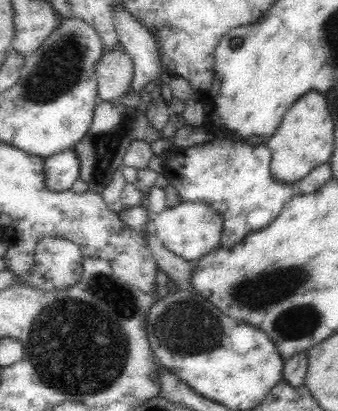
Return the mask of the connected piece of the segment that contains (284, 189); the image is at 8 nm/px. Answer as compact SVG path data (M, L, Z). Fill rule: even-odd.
M215 136L210 141L195 144L188 148L177 148L174 155L164 161L164 175L169 184L176 187L180 201L202 202L210 205L220 212L224 218L222 235L220 235L220 247L232 249L236 242L244 239L251 232L266 227L281 212L281 209L296 194L296 187L276 181L270 171L271 151L268 146L260 141L233 141L226 137Z

